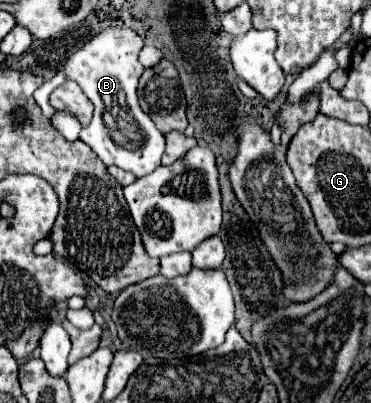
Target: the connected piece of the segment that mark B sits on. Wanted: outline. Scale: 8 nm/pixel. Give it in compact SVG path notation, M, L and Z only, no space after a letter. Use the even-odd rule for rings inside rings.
M104 29L82 49L78 49L64 63L64 67L34 93L42 113L52 117L54 107L48 101L50 93L66 79L74 79L82 87L84 95L94 103L92 123L82 129L80 139L90 145L90 149L104 161L104 165L116 165L134 173L136 177L144 177L160 167L164 153L164 135L156 129L150 117L146 117L138 103L138 79L144 71L144 67L138 63L138 53L142 47L144 41L132 29Z

